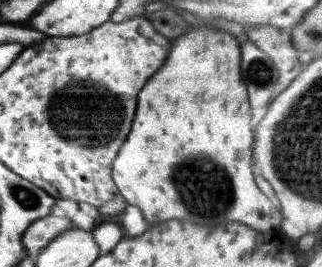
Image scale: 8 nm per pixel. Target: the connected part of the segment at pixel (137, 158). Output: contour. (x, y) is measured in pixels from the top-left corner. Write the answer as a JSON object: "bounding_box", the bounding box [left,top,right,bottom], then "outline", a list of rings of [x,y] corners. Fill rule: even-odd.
{"bounding_box":[112,25,283,233],"outline":[[[190,25],[188,35],[180,35],[174,43],[172,49],[168,53],[168,61],[164,60],[161,65],[148,79],[148,83],[142,87],[137,98],[137,110],[131,125],[130,133],[127,135],[124,145],[118,151],[116,158],[112,164],[112,177],[120,190],[122,197],[130,205],[135,205],[141,209],[144,219],[154,225],[160,221],[168,221],[168,219],[188,219],[196,225],[220,225],[220,221],[244,221],[248,227],[252,227],[254,231],[266,233],[272,227],[280,228],[283,215],[281,209],[278,208],[277,201],[270,199],[256,187],[254,183],[254,175],[252,175],[252,127],[250,119],[252,119],[251,105],[248,99],[247,88],[244,81],[240,79],[241,75],[241,59],[240,59],[240,41],[234,39],[232,35],[214,29],[214,27],[193,27]]]}

